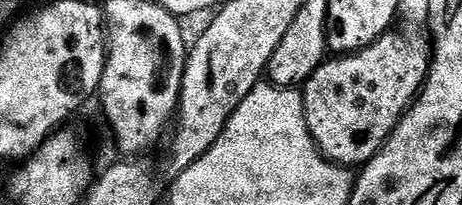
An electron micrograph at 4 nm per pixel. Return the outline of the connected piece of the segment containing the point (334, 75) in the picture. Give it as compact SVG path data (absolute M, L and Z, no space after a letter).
M392 28L377 38L373 43L369 43L369 47L358 49L355 53L344 53L342 55L332 56L323 62L321 67L317 67L317 71L313 71L313 75L308 79L306 85L302 86L303 102L305 103L305 123L311 132L311 138L315 140L315 145L319 148L320 153L335 165L344 167L362 167L367 162L374 159L377 151L381 151L381 147L389 139L389 135L397 127L397 123L407 114L411 108L415 98L423 89L423 84L427 82L427 73L431 70L431 54L433 52L433 42L426 32L423 33L419 29L399 29Z

